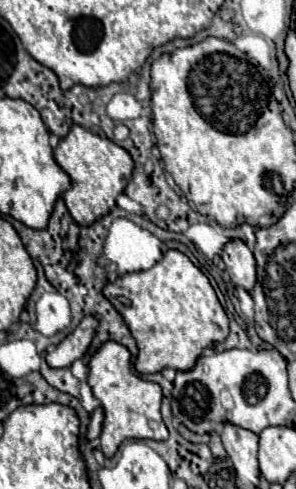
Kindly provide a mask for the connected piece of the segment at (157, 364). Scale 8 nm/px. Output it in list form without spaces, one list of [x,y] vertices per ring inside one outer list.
[[[167,250],[163,260],[159,260],[153,268],[149,268],[145,272],[131,272],[131,274],[125,274],[123,278],[117,278],[113,282],[113,286],[105,286],[103,294],[109,300],[113,300],[117,296],[125,296],[131,300],[131,306],[123,306],[121,302],[111,302],[111,304],[123,314],[133,338],[137,340],[139,356],[137,356],[135,368],[141,374],[161,372],[163,368],[187,372],[195,366],[197,358],[201,356],[201,352],[205,348],[213,346],[215,342],[223,342],[229,334],[229,318],[227,318],[223,306],[219,304],[209,278],[179,250]]]

